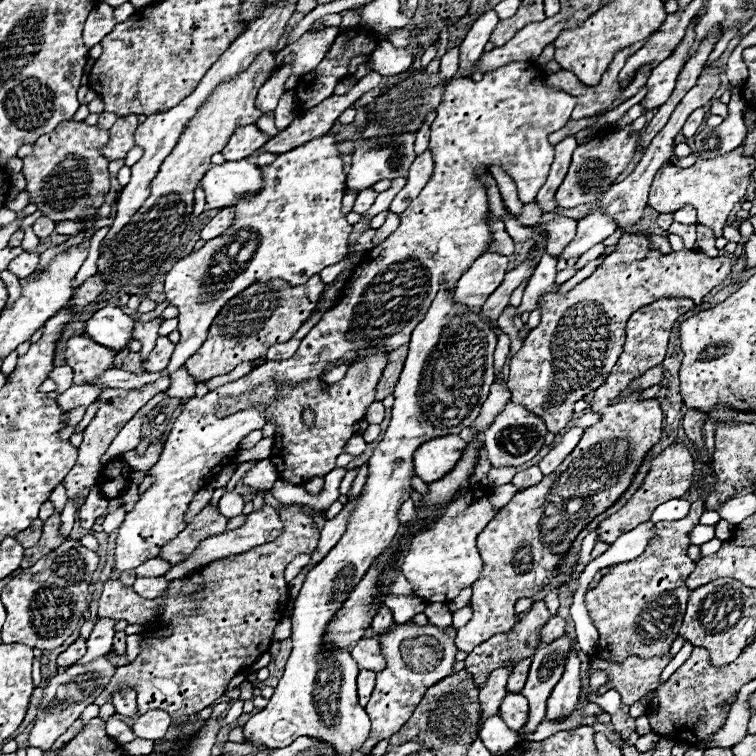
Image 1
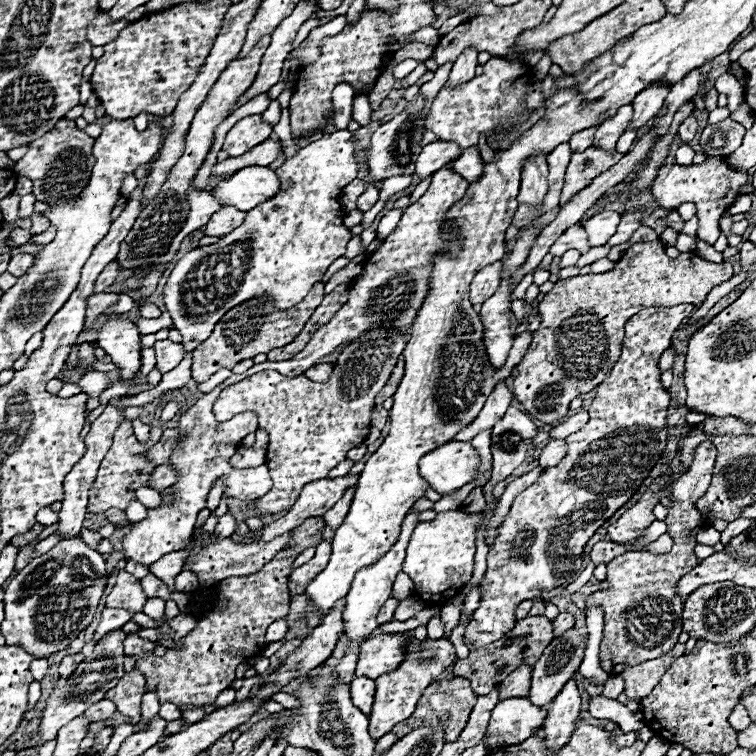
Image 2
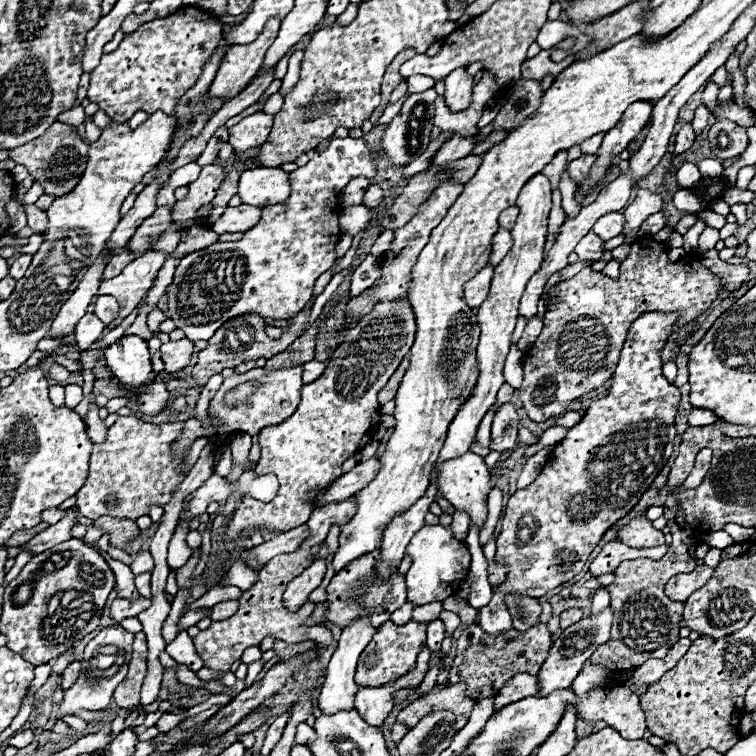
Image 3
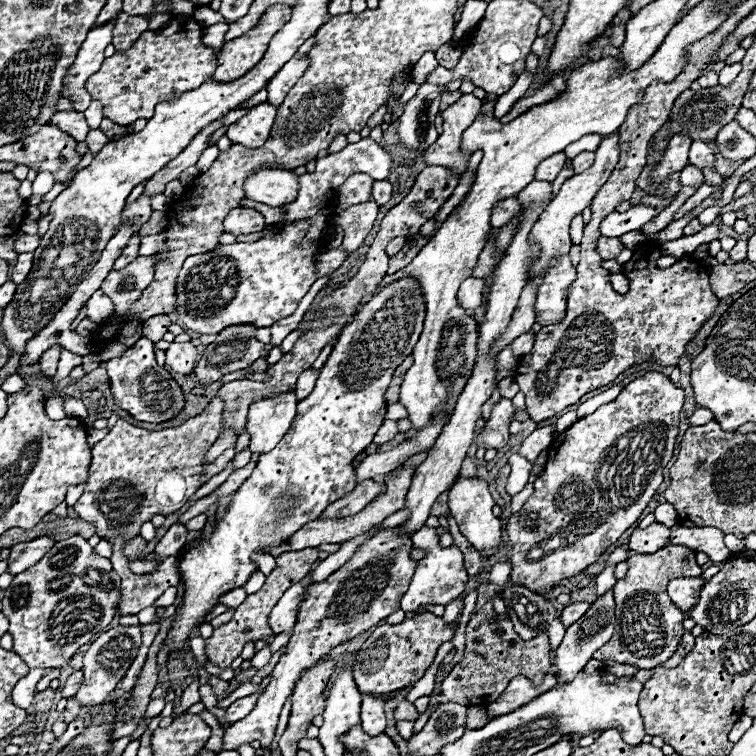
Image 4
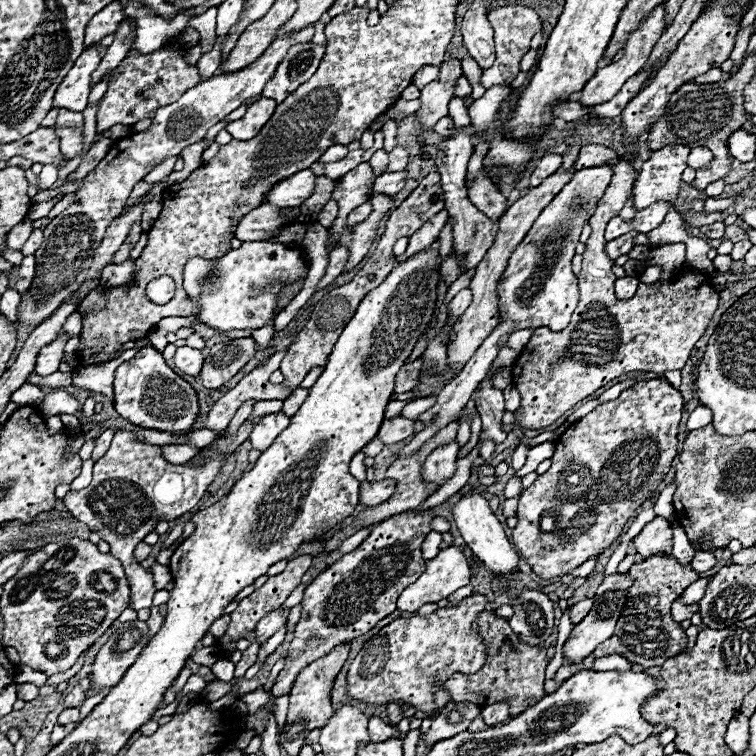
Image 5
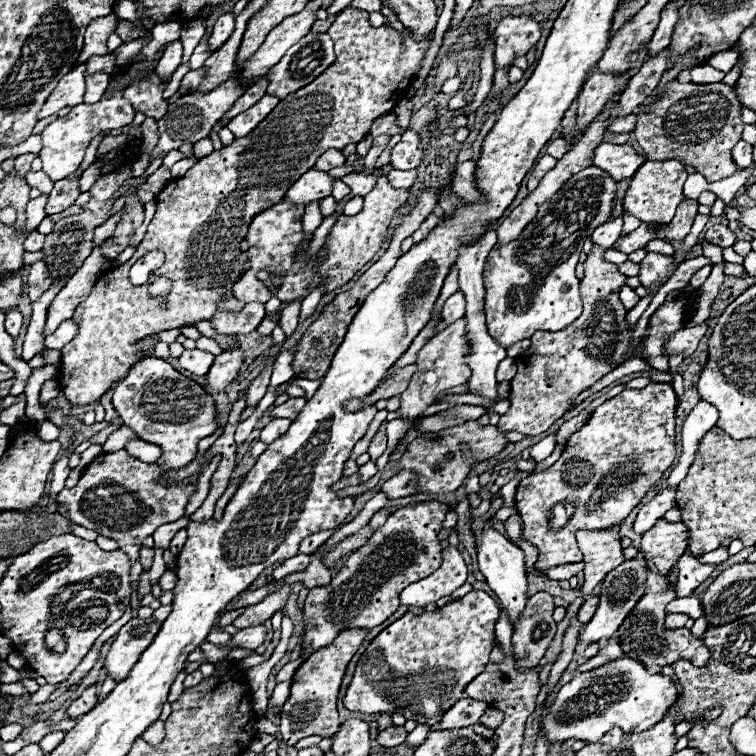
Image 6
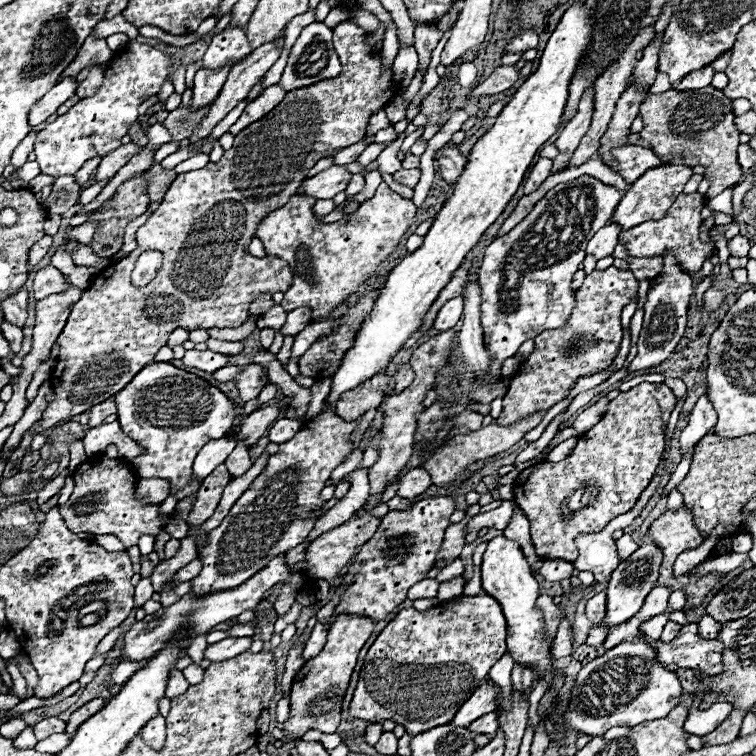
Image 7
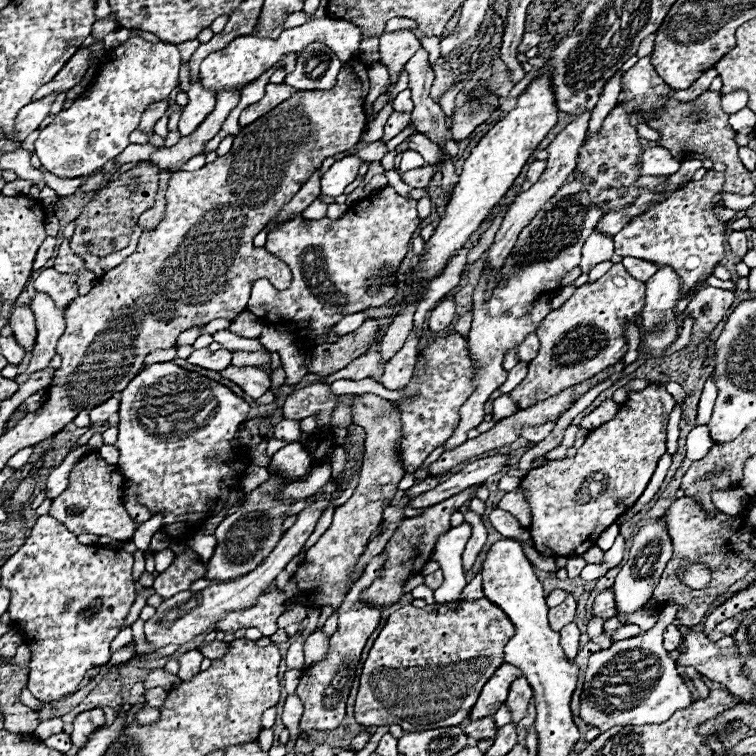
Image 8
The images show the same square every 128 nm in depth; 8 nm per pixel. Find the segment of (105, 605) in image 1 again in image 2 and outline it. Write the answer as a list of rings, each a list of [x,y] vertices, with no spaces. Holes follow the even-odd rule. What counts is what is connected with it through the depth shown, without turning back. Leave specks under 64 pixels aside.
[[[312,516],[304,520],[298,528],[292,530],[292,538],[286,548],[282,548],[268,564],[250,576],[230,576],[222,580],[206,604],[202,602],[202,616],[196,620],[196,628],[190,630],[180,646],[168,648],[164,656],[144,656],[136,662],[146,678],[146,692],[156,692],[160,704],[172,702],[176,706],[206,706],[214,704],[218,694],[234,682],[234,672],[238,664],[248,662],[266,648],[266,628],[278,618],[288,616],[290,612],[290,592],[288,576],[292,574],[294,558],[322,540],[324,520],[322,516]],[[120,570],[116,584],[106,598],[106,608],[124,608],[128,612],[142,612],[142,588],[138,578]],[[272,604],[272,608],[270,608]],[[238,610],[238,612],[236,612]],[[238,614],[238,616],[236,616]],[[99,701],[91,705],[84,712],[84,716],[90,718],[90,722],[96,722],[109,719],[115,711],[116,706],[112,701]]]

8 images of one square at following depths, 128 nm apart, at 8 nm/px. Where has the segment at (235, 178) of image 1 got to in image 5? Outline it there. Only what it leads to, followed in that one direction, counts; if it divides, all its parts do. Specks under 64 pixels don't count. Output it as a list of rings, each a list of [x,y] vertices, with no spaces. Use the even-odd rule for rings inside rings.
[[[300,170],[286,180],[274,184],[264,196],[264,202],[278,208],[300,206],[314,192],[314,178],[316,176],[312,170]]]

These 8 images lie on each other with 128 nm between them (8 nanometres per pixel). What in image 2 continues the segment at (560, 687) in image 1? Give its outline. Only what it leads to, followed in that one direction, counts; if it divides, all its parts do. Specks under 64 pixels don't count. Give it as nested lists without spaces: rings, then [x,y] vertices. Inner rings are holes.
[[[570,678],[564,688],[556,694],[548,708],[548,718],[544,720],[546,730],[546,744],[552,748],[552,752],[560,750],[568,736],[574,730],[574,724],[580,714],[580,690],[576,684],[576,678]]]

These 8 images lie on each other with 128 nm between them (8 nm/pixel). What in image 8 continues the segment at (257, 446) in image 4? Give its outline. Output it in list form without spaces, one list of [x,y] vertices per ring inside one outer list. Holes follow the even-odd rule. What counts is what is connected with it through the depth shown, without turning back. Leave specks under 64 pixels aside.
[[[282,420],[282,422],[278,422],[274,428],[274,438],[276,440],[284,440],[284,442],[296,442],[296,440],[300,440],[300,424],[298,424],[298,420]]]

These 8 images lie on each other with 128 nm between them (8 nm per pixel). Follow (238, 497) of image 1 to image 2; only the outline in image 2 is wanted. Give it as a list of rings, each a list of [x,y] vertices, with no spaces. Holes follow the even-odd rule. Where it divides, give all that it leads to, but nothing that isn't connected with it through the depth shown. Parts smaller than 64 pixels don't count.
[[[226,512],[224,516],[218,518],[218,526],[216,526],[214,532],[216,532],[220,538],[228,538],[234,530],[236,530],[236,518],[234,518],[230,512]]]

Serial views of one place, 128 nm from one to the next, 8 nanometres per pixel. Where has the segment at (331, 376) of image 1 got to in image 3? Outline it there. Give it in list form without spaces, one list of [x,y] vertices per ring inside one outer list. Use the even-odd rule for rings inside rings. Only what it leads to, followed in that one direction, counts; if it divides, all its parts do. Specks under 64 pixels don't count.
[[[318,360],[308,362],[308,364],[304,366],[302,382],[304,382],[304,384],[310,384],[312,380],[316,380],[316,378],[318,378],[318,376],[324,372],[324,368],[326,368],[326,364],[324,364],[324,362],[318,362]]]

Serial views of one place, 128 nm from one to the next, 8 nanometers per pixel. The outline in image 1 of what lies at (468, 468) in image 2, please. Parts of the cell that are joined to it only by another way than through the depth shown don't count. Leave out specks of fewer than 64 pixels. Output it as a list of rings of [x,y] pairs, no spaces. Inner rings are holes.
[[[446,434],[426,440],[414,452],[416,476],[424,482],[440,480],[440,476],[446,476],[454,468],[464,444],[466,442],[460,438],[460,434]]]

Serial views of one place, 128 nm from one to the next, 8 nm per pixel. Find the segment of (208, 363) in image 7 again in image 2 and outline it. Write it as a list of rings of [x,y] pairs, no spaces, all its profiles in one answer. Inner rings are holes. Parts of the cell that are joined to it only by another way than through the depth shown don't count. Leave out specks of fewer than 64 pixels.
[[[158,340],[154,344],[154,350],[156,350],[156,368],[164,374],[172,368],[176,368],[180,364],[180,360],[184,358],[184,348],[182,344],[176,344],[176,342],[170,342],[170,340]]]

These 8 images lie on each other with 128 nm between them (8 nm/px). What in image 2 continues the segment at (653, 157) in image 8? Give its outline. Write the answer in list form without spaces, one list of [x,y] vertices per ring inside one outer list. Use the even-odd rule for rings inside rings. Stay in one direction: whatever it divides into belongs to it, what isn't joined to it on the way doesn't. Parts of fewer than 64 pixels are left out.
[[[588,148],[584,152],[572,154],[572,160],[566,170],[566,182],[562,186],[560,194],[560,206],[568,204],[580,190],[584,190],[596,176],[612,168],[624,154],[620,152],[610,152],[602,148]]]

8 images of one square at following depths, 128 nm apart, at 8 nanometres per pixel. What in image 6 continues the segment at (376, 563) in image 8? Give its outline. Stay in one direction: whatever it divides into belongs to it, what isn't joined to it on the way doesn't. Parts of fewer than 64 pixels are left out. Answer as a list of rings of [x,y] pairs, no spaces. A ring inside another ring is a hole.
[[[340,632],[340,636],[336,636],[336,640],[328,648],[320,648],[320,652],[314,652],[298,668],[298,672],[292,678],[292,694],[282,706],[280,714],[280,738],[284,744],[294,746],[298,740],[314,734],[330,738],[332,732],[336,732],[336,728],[340,726],[336,698],[342,684],[342,676],[348,662],[362,644],[364,636],[366,632]]]

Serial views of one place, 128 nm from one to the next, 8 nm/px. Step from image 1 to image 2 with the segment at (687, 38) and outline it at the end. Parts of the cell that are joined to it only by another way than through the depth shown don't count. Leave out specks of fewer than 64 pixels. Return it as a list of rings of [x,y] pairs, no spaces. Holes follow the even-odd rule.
[[[656,82],[644,88],[644,92],[640,92],[640,96],[632,100],[634,118],[630,122],[630,128],[632,126],[642,128],[650,118],[654,118],[664,106],[664,98],[670,94],[670,90],[672,90],[670,84],[656,84]]]

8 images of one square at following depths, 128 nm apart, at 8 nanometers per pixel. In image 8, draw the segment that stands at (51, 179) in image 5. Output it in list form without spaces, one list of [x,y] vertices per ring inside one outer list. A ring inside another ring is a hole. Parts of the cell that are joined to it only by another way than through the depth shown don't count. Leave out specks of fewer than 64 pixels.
[[[132,30],[124,44],[106,52],[94,82],[80,98],[68,110],[56,114],[40,132],[34,148],[42,166],[60,178],[88,176],[102,168],[128,146],[128,136],[138,128],[142,112],[150,104],[168,98],[178,86],[180,64],[180,52],[174,44],[146,42]]]

